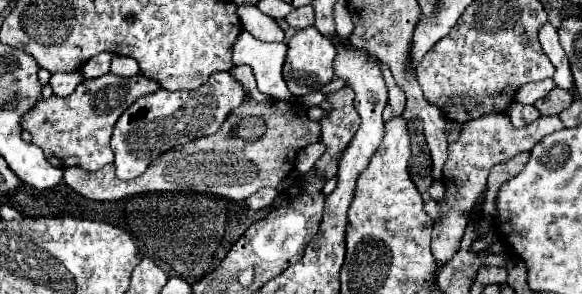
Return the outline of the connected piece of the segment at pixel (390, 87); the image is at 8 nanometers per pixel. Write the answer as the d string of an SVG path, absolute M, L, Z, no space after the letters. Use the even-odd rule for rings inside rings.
M369 56L369 60L377 62L381 66L381 72L383 72L383 78L385 78L385 84L387 84L387 92L389 92L389 102L387 102L387 108L383 112L383 120L391 120L393 116L403 112L403 108L405 108L405 94L401 94L401 88L393 82L393 74L391 74L389 66L385 66L383 62L379 62L373 56Z

